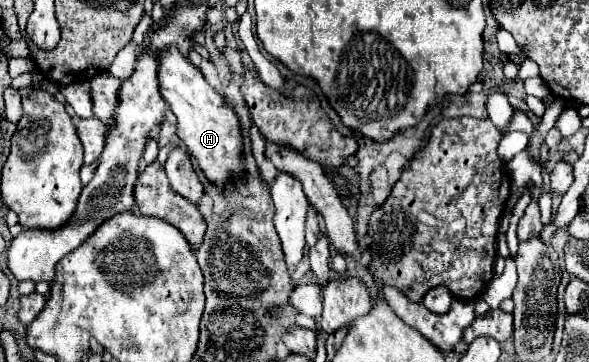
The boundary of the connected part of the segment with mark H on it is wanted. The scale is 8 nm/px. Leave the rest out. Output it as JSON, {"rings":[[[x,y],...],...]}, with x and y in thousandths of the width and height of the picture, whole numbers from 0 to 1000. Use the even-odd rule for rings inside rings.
{"rings":[[[299,133],[272,144],[272,260],[289,287],[289,304],[302,326],[302,381],[316,398],[319,420],[336,442],[343,475],[367,514],[380,514],[397,486],[411,486],[411,376],[401,309],[343,210],[343,199]]]}

